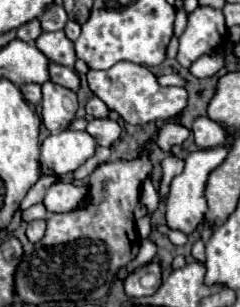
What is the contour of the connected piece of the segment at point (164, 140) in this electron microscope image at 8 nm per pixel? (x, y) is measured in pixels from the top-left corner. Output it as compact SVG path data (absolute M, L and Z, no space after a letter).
M161 123L159 125L159 147L169 151L173 145L181 145L189 137L189 129L181 123Z

